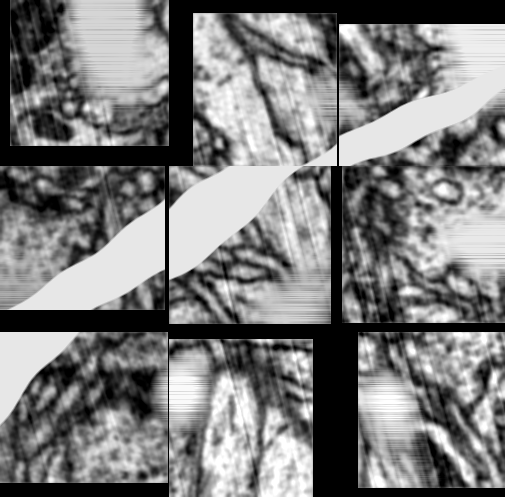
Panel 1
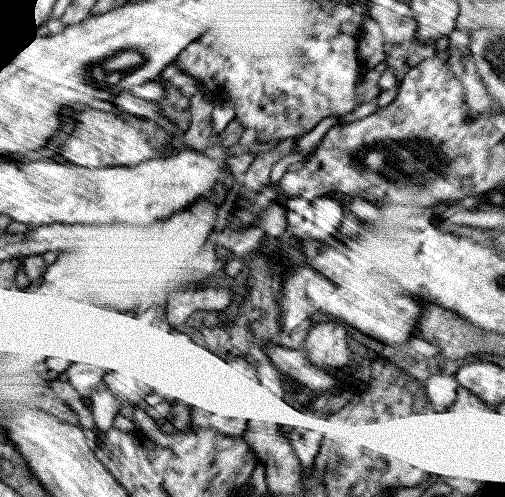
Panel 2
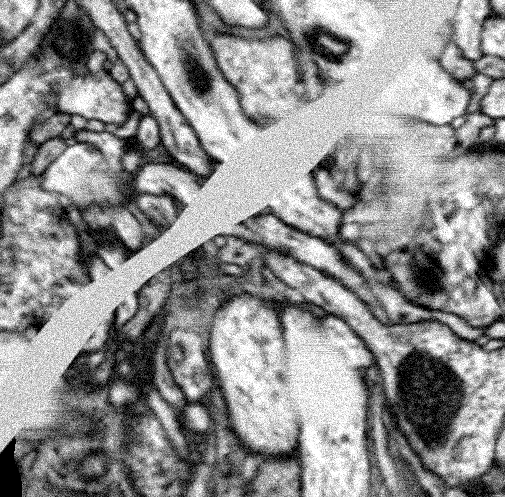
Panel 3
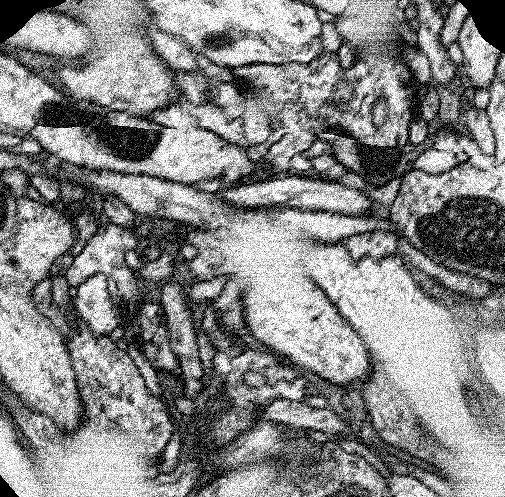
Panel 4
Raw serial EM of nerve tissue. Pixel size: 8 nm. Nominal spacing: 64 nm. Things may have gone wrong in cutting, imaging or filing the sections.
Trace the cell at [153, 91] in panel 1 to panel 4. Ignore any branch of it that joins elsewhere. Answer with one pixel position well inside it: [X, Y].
[119, 212]

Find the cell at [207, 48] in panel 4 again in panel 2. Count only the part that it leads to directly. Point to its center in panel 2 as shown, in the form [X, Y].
[7, 115]

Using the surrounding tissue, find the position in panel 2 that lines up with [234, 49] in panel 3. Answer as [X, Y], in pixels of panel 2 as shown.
[63, 144]

